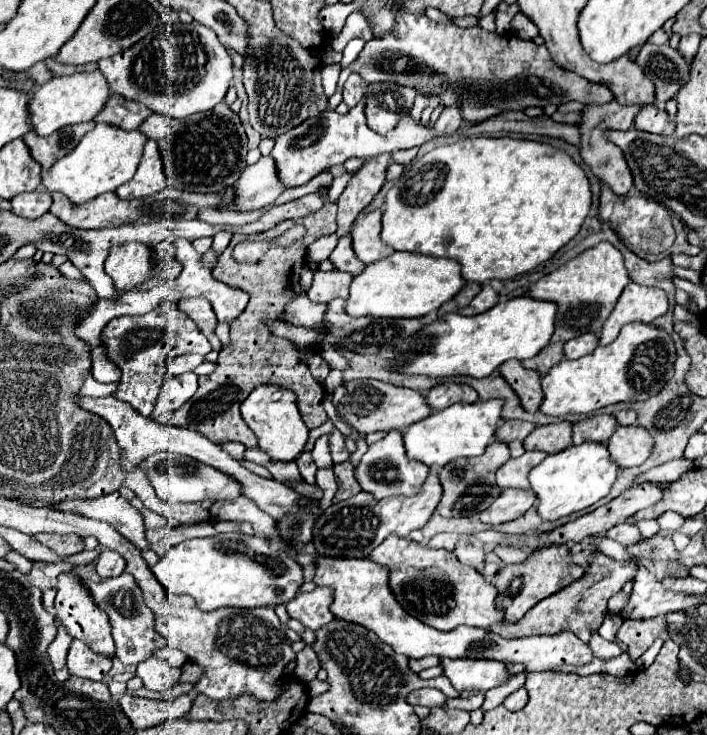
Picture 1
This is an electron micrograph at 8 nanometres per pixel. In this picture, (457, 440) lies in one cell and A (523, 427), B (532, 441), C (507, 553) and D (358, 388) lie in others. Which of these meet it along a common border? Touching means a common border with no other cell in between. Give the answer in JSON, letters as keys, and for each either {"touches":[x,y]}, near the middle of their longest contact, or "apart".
{"A":{"touches":[497,428]},"B":"apart","C":"apart","D":{"touches":[418,420]}}

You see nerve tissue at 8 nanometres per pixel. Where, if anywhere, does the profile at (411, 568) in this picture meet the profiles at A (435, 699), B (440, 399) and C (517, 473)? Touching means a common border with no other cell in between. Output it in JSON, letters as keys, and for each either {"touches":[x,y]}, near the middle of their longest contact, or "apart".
{"A":"apart","B":"apart","C":"apart"}

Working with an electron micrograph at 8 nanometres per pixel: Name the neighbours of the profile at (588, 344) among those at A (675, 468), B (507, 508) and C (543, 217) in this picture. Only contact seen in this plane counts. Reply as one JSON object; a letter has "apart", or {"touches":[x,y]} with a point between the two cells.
{"A":"apart","B":"apart","C":"apart"}

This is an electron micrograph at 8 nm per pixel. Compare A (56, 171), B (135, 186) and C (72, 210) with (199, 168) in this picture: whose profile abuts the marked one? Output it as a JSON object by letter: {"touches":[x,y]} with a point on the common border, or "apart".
{"A":{"touches":[143,133]},"B":{"touches":[162,158]},"C":{"touches":[192,191]}}

